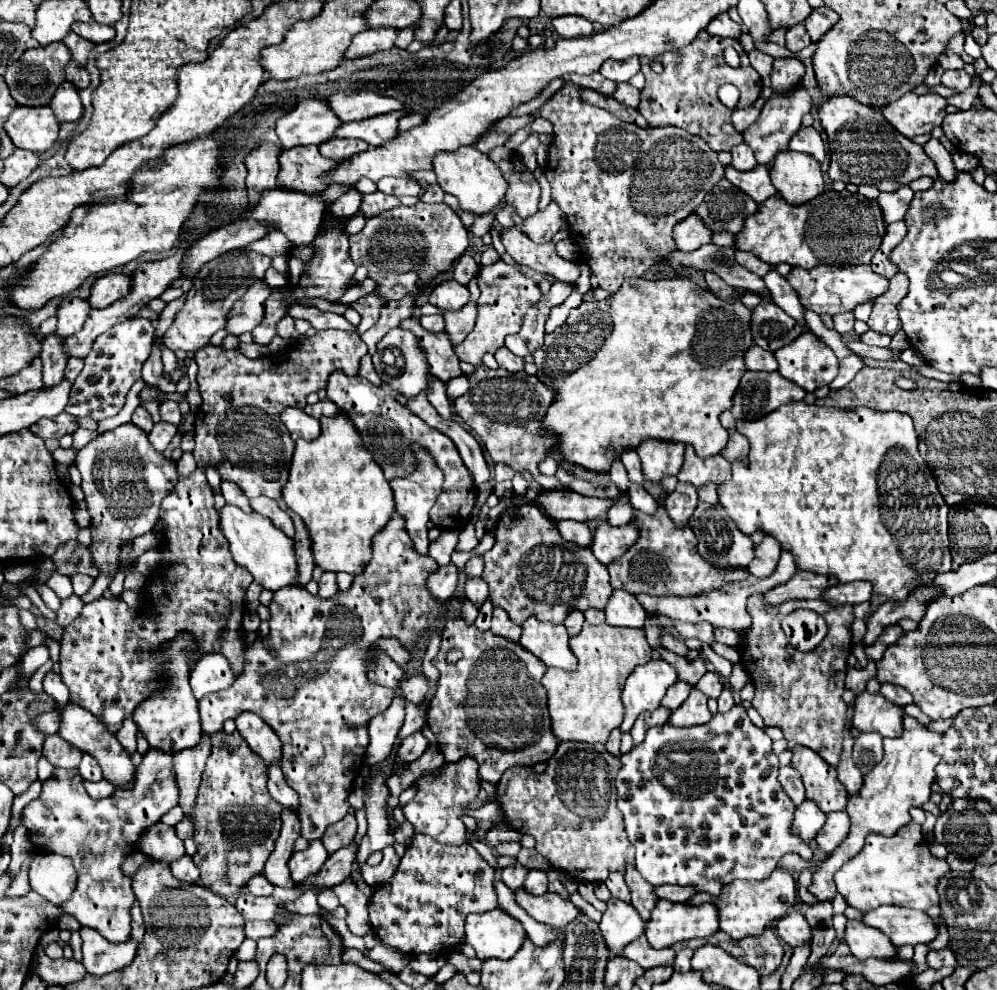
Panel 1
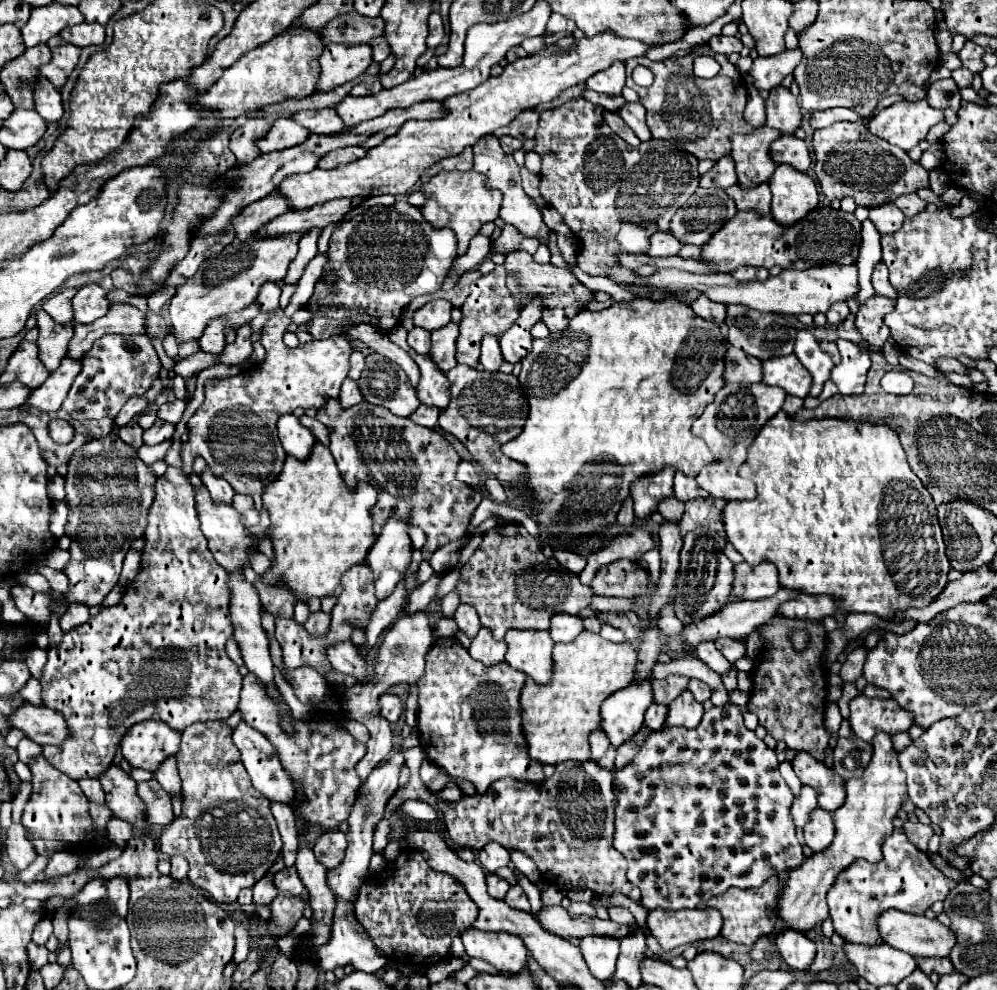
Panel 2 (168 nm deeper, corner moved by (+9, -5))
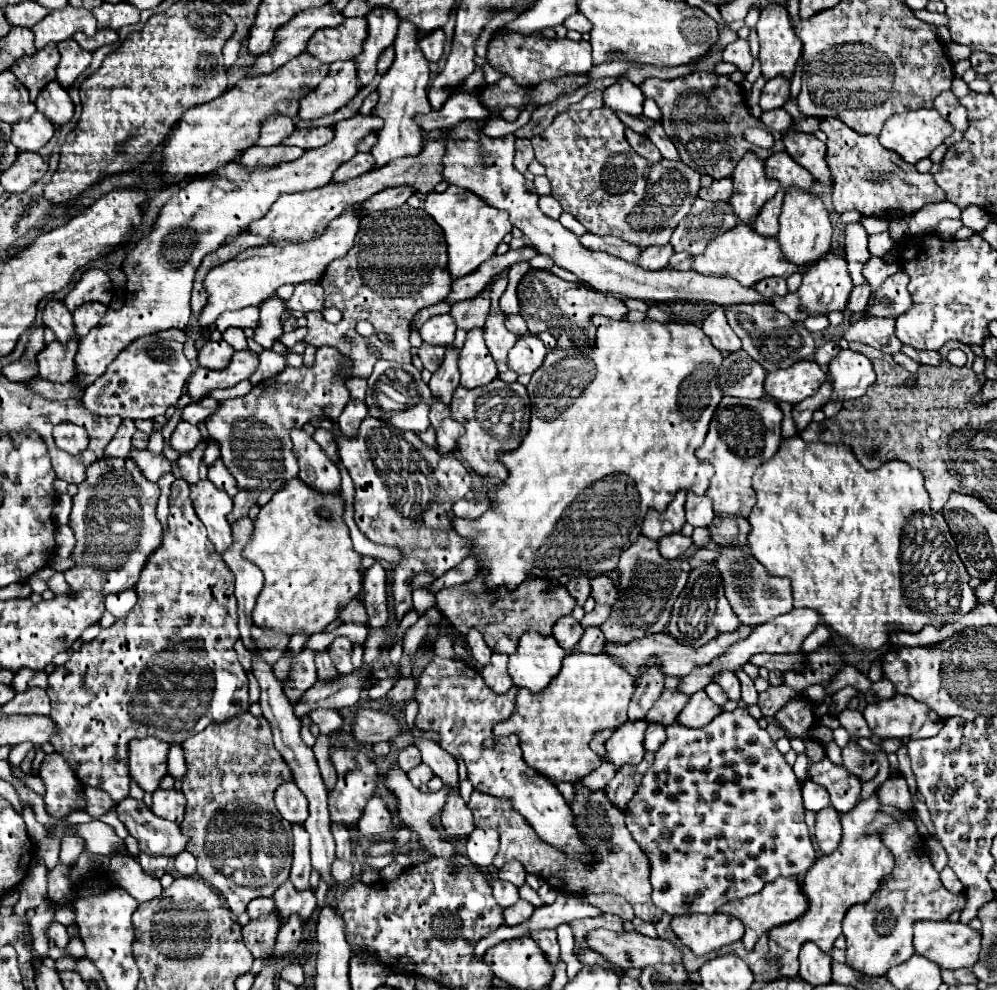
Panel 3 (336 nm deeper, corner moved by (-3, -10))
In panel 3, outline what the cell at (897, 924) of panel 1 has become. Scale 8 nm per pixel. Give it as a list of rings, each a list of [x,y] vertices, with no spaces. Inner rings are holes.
[[[916,921],[914,923],[914,947],[918,955],[924,955],[926,959],[934,961],[942,969],[960,969],[976,965],[978,953],[980,953],[980,931],[974,931],[972,927],[964,923],[938,923],[938,921]]]

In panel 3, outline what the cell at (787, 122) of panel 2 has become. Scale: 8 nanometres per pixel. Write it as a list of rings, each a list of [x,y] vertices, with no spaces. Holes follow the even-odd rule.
[[[788,129],[784,135],[786,153],[790,153],[796,163],[800,163],[808,173],[812,173],[814,181],[818,181],[824,187],[832,187],[832,171],[826,163],[826,143],[818,141],[814,135],[800,135]]]

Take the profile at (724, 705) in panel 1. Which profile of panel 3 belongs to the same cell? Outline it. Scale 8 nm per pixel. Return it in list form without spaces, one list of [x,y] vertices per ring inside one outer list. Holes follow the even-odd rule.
[[[722,673],[716,677],[716,683],[728,693],[732,701],[740,701],[740,681],[734,673]]]

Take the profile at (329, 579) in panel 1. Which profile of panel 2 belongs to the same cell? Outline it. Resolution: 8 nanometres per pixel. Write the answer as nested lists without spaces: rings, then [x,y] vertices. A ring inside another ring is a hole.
[[[318,610],[318,612],[310,612],[304,628],[308,632],[314,632],[314,634],[324,634],[328,632],[328,626],[330,626],[330,614]]]

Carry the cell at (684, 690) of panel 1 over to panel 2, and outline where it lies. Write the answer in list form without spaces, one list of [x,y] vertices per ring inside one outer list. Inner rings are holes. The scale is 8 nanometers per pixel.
[[[652,704],[648,710],[646,710],[646,726],[650,730],[658,730],[664,726],[664,720],[666,720],[666,714],[668,714],[668,706],[664,704]]]

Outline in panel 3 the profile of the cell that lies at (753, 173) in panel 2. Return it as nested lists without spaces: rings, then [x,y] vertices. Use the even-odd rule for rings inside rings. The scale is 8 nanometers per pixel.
[[[752,151],[738,161],[732,173],[732,183],[734,189],[728,205],[732,205],[736,219],[746,225],[752,225],[756,213],[760,213],[764,203],[772,199],[780,187],[764,175],[764,161],[760,161]]]

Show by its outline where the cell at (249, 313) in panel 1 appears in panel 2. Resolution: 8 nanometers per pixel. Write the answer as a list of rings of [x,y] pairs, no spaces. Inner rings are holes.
[[[220,316],[216,320],[210,320],[208,322],[208,328],[204,330],[202,338],[198,340],[200,350],[220,354],[224,350],[224,346],[226,346],[226,328],[236,330],[236,326],[230,320],[226,320],[226,316]]]

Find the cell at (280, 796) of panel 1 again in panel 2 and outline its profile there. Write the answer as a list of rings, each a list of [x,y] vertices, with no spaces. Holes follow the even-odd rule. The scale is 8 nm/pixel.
[[[274,800],[270,802],[270,810],[278,822],[278,830],[282,836],[282,854],[284,854],[284,864],[292,866],[296,860],[296,850],[298,850],[298,828],[294,820],[294,812],[290,804],[276,804]]]

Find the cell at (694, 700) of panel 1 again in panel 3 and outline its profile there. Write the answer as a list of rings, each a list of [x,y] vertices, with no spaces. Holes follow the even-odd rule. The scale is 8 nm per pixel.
[[[698,691],[694,693],[688,703],[684,705],[684,709],[678,713],[678,719],[676,723],[684,725],[684,727],[704,727],[708,725],[718,713],[722,711],[722,707],[718,707],[708,695],[706,691]]]

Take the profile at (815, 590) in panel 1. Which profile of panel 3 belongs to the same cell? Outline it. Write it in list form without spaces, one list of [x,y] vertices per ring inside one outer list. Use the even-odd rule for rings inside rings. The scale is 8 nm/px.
[[[742,625],[736,633],[724,633],[724,635],[716,637],[716,639],[712,639],[708,645],[698,647],[698,649],[692,649],[692,647],[688,647],[688,645],[680,645],[676,639],[672,639],[672,637],[670,637],[670,633],[658,633],[658,635],[648,635],[648,637],[644,637],[644,639],[630,641],[628,645],[606,643],[606,645],[604,645],[604,653],[608,653],[614,661],[620,661],[620,663],[624,665],[624,669],[628,669],[628,673],[632,673],[632,677],[636,679],[636,683],[638,683],[638,679],[640,679],[640,673],[644,673],[644,669],[648,667],[648,663],[650,663],[652,659],[658,659],[658,663],[660,663],[660,671],[664,673],[664,677],[684,677],[684,675],[688,675],[694,667],[700,667],[700,665],[708,665],[708,663],[712,663],[712,659],[716,659],[718,655],[722,655],[722,653],[724,653],[724,651],[726,651],[732,643],[736,643],[736,641],[740,641],[740,639],[748,637],[752,629],[754,629],[754,627],[744,627],[744,625]]]

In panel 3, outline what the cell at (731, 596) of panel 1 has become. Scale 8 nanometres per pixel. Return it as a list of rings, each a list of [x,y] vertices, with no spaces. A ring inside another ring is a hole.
[[[596,605],[596,609],[592,613],[586,613],[582,617],[580,625],[584,629],[588,629],[588,627],[600,627],[608,619],[608,615],[610,615],[610,607],[608,605]]]

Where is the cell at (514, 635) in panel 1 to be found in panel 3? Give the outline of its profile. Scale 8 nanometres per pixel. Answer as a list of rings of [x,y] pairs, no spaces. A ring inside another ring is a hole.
[[[494,653],[492,661],[480,671],[480,675],[484,677],[484,683],[494,693],[506,693],[512,687],[512,679],[510,679],[506,667],[508,667],[508,655]]]

